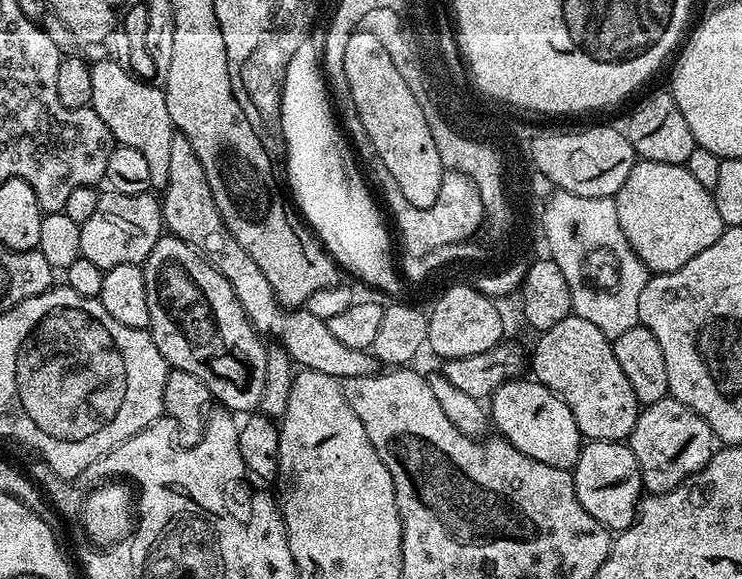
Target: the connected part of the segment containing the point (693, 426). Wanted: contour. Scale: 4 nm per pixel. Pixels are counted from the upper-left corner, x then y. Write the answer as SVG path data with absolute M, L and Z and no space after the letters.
M666 395L658 402L645 404L634 422L634 430L626 441L638 458L644 492L669 492L698 474L710 462L714 437L710 426L698 414L674 397Z

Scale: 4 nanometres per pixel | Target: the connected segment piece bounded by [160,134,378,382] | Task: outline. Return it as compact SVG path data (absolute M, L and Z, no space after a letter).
M179 134L173 135L170 142L170 174L168 185L162 190L160 214L163 227L171 235L196 249L209 264L218 269L226 282L230 282L254 330L261 337L284 347L293 365L318 374L330 374L330 378L341 382L370 376L377 371L378 361L371 351L353 350L338 342L338 338L330 334L327 320L314 318L314 314L306 310L281 308L274 290L270 290L270 282L266 282L266 274L258 270L254 258L250 258L250 254L246 254L246 250L234 242L234 234L226 230L222 214L218 214L218 206L210 194L206 170L202 170L202 162L198 162L194 146L190 146L187 138Z

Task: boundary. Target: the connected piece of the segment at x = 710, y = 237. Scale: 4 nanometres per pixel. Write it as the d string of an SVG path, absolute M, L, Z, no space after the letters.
M640 160L630 170L630 178L620 187L614 197L618 210L618 222L622 226L622 234L630 242L634 254L638 254L640 261L648 267L649 273L676 272L690 258L702 254L724 233L725 225L718 214L715 195L709 189L703 188L682 164L663 164Z

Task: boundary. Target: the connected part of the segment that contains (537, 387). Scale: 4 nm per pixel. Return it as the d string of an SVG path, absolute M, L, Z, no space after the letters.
M517 378L503 384L490 397L490 420L499 435L510 441L522 454L546 462L546 466L555 468L576 467L580 456L582 437L570 414L570 406L562 402L545 384L537 384L535 379Z

